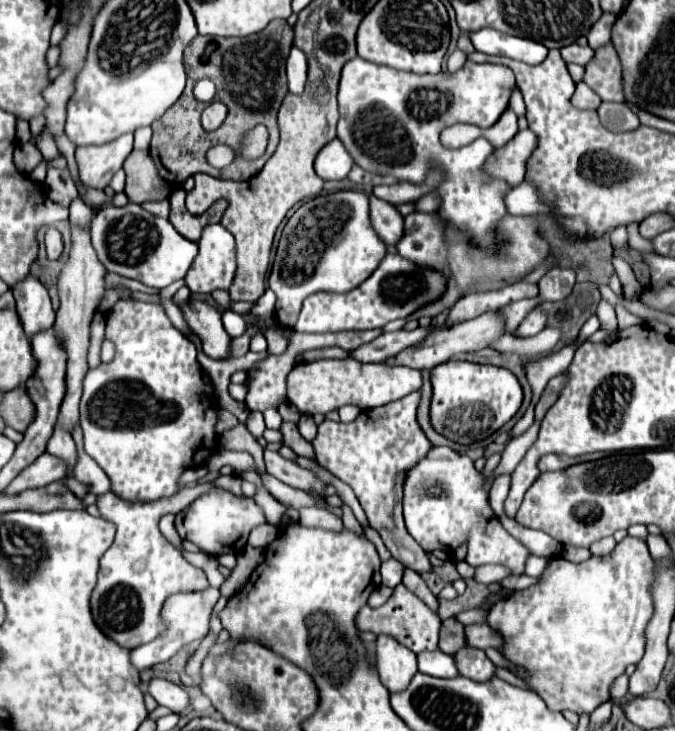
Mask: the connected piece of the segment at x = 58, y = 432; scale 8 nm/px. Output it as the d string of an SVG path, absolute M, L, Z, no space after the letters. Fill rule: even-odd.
M55 426L53 436L51 436L49 442L47 442L47 452L53 454L53 456L57 456L57 458L75 462L75 458L77 458L77 448L75 448L75 442L73 442L69 430L63 430L63 428Z

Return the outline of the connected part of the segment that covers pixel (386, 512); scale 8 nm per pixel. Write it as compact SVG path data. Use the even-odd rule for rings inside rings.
M411 392L397 402L379 406L377 410L363 410L361 416L349 424L323 420L319 424L317 438L313 440L313 448L317 462L353 488L369 524L377 528L391 556L403 566L425 574L433 572L433 566L429 564L425 550L421 550L421 546L417 546L417 542L413 542L411 534L407 532L401 508L407 472L417 466L433 448L417 422L419 402L421 392Z

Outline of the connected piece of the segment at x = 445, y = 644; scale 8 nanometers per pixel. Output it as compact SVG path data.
M455 618L443 620L443 626L441 626L441 646L439 646L439 650L453 656L461 648L465 648L465 646L467 646L465 626L461 622L457 622Z

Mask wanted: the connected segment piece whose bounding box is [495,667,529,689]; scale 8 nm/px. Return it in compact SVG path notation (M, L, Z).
M497 667L495 675L512 685L518 686L523 689L526 689L526 688L529 689L528 685L524 680L518 678L517 676L514 676L513 673L509 672L504 668Z

